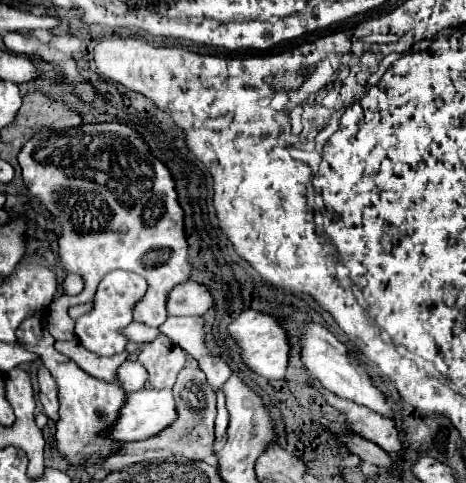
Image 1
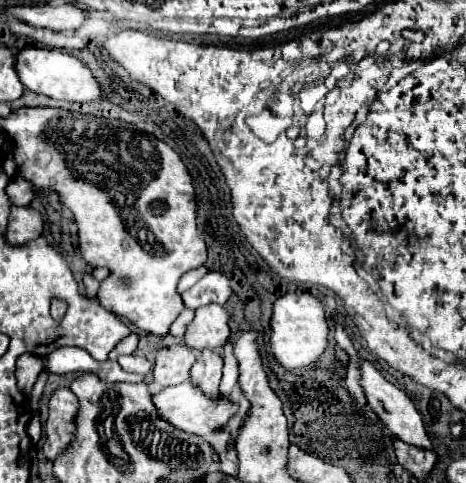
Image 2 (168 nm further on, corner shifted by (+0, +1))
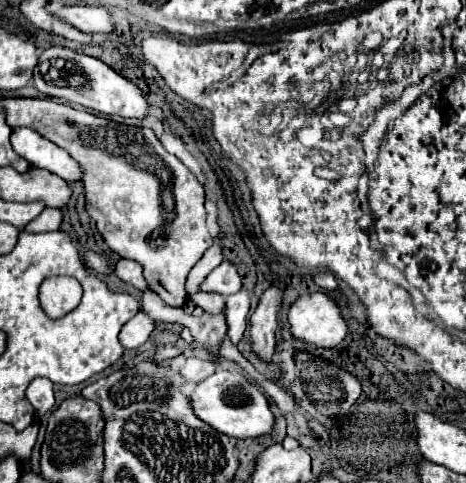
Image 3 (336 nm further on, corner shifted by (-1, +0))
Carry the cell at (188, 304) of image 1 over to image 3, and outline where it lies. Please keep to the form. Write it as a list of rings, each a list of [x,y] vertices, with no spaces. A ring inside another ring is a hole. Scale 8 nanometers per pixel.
[[[223,261],[219,267],[215,267],[207,275],[207,279],[201,283],[199,289],[207,291],[207,293],[219,293],[225,297],[225,295],[237,293],[241,289],[241,277],[239,277],[233,263]]]

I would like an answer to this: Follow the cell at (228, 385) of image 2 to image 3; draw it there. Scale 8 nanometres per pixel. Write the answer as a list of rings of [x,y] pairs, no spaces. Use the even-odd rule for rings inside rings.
[[[241,289],[235,295],[225,299],[225,319],[227,319],[227,337],[233,345],[239,345],[245,329],[247,329],[247,313],[249,313],[249,291]]]

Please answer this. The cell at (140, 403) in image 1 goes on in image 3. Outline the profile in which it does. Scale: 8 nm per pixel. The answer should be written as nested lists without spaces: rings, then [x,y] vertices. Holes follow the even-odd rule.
[[[217,369],[215,375],[197,383],[195,391],[189,395],[189,403],[201,421],[211,425],[215,431],[235,439],[267,435],[271,433],[271,427],[273,427],[273,413],[269,409],[269,403],[263,391],[255,383],[247,381],[245,375],[235,371]]]

